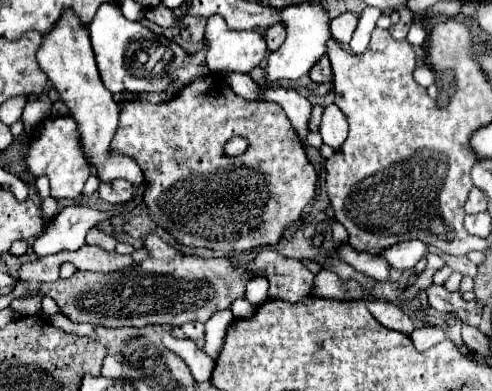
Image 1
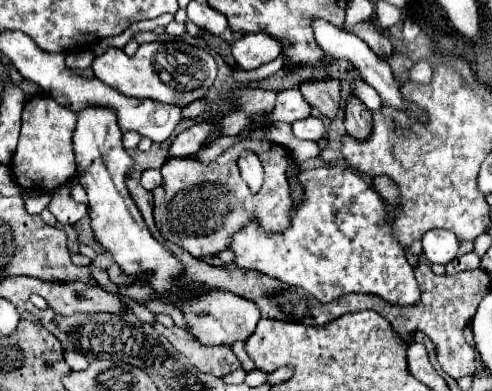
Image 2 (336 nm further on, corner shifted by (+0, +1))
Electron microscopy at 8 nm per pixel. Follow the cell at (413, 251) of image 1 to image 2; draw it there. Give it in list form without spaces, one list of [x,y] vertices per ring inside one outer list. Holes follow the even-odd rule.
[[[432,229],[422,237],[424,257],[430,263],[446,265],[456,257],[458,245],[460,241],[456,239],[456,235],[452,235],[452,231],[446,231],[446,229]]]

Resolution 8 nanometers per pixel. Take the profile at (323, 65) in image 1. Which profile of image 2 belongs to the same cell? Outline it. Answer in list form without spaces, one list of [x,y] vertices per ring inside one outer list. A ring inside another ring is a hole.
[[[350,95],[346,105],[344,105],[346,131],[356,139],[366,139],[368,131],[372,127],[372,117],[370,115],[372,115],[370,109],[366,109],[364,103],[360,103],[354,95]]]

